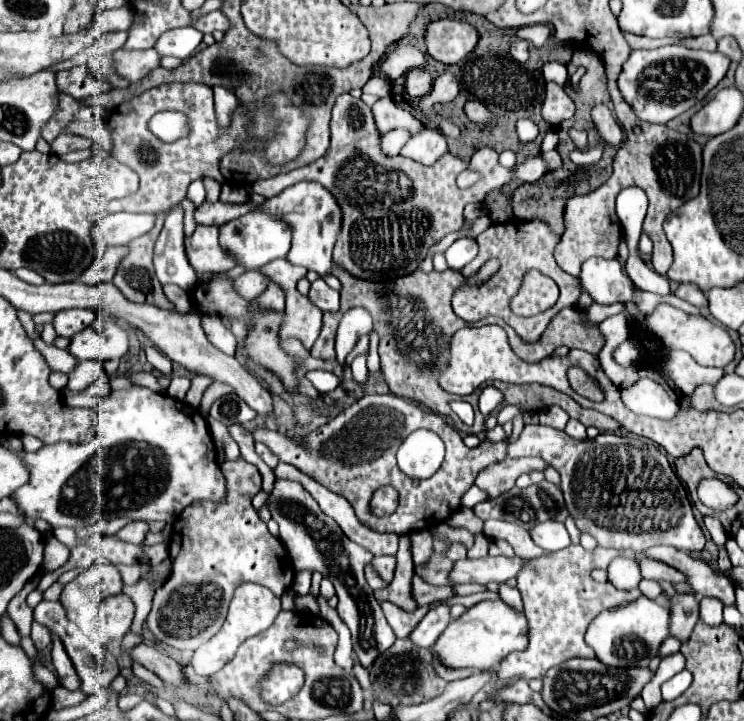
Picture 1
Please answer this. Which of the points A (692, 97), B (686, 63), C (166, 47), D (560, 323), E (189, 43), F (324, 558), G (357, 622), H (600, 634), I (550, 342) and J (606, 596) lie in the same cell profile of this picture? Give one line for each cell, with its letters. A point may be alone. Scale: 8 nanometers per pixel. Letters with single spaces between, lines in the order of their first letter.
A B
C E
D I
F G
H
J

